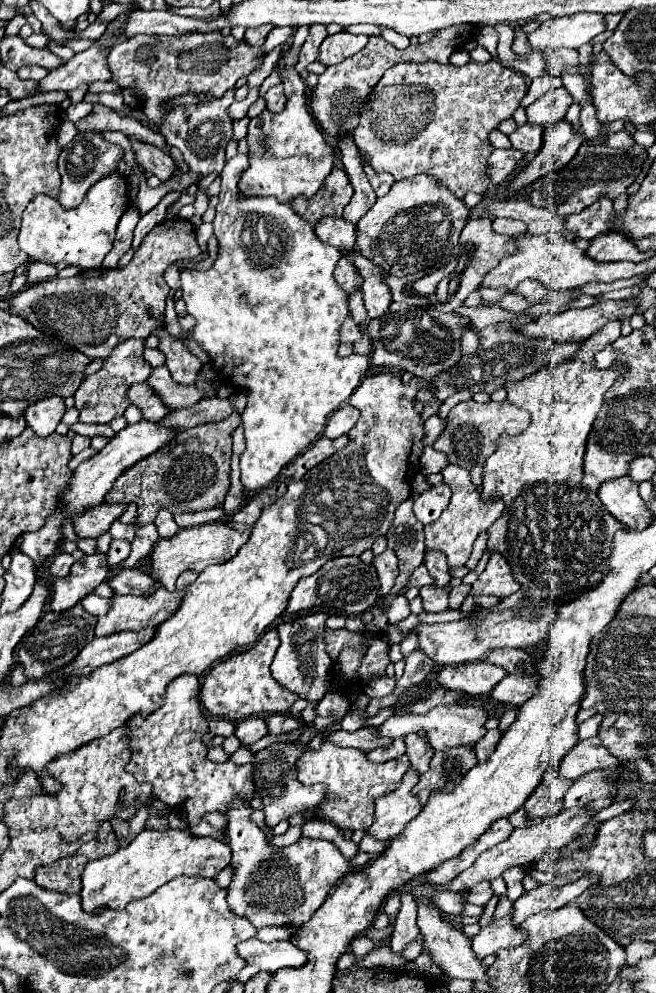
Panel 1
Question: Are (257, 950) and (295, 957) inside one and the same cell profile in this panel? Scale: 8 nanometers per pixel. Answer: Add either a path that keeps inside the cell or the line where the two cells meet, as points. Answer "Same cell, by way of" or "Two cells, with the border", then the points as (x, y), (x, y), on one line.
Same cell, by way of (275, 955)

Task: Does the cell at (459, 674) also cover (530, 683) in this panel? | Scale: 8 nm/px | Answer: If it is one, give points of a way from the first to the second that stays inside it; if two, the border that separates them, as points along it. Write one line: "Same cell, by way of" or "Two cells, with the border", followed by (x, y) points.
Two cells, with the border (488, 697), (488, 694), (493, 690), (493, 687), (495, 687), (497, 683), (500, 683), (508, 674)

